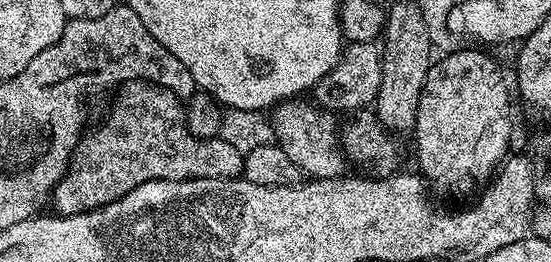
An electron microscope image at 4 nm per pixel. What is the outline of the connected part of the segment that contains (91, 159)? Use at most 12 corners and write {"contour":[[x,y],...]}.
{"contour":[[135,81],[74,148],[57,214],[153,179],[237,179],[244,155],[190,132],[183,100]]}

